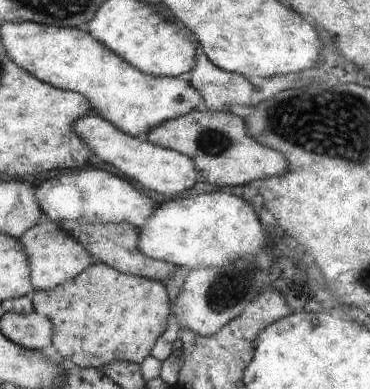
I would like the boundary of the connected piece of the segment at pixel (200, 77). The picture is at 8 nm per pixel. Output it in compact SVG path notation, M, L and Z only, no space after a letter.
M193 39L193 42L195 43L195 46L197 47L196 63L194 64L194 67L191 69L191 71L188 73L187 79L203 95L206 109L218 110L221 112L230 112L230 109L232 109L232 107L236 107L236 105L240 105L240 107L250 106L251 102L252 102L252 95L254 95L254 93L260 91L260 89L257 89L243 75L240 75L239 73L227 72L226 70L223 70L223 69L220 69L219 67L216 67L207 58L207 55L203 52L200 45L196 45L196 41L194 41L194 39Z

